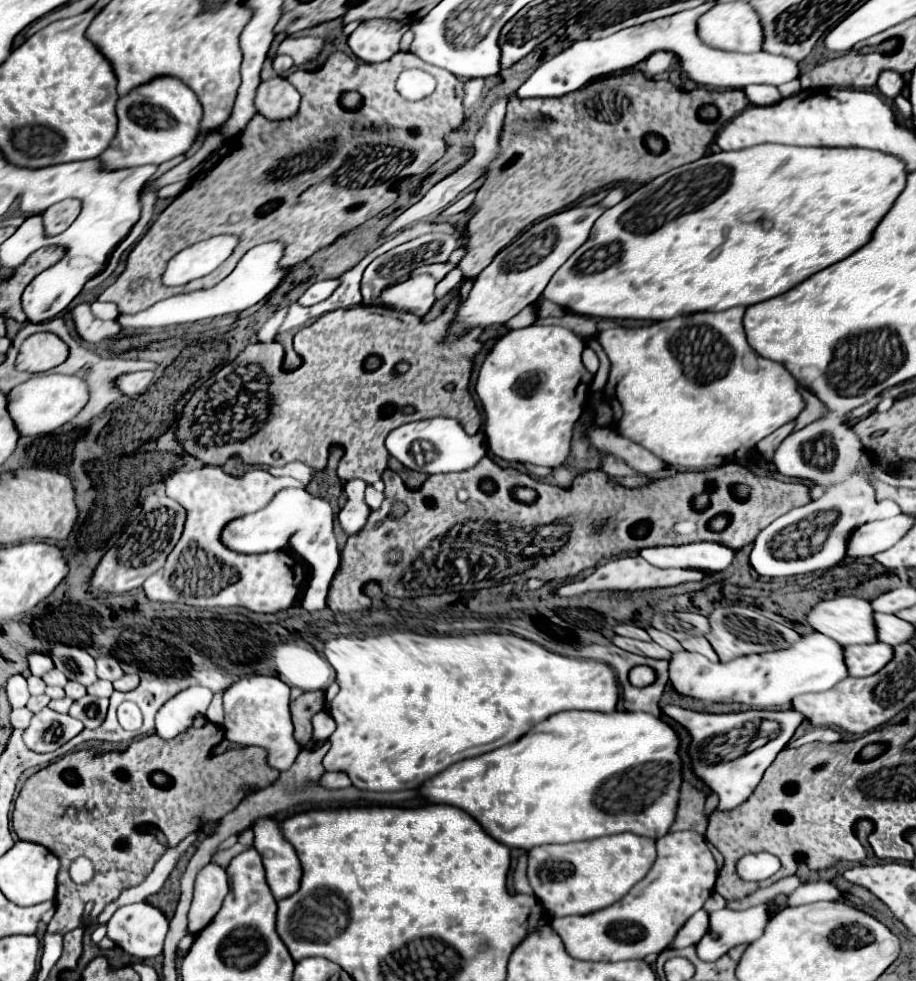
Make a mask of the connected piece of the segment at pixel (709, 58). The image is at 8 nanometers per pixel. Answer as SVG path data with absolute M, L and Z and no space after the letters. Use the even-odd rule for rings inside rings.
M685 10L667 16L667 22L659 22L655 30L659 30L659 46L663 46L663 50L671 50L673 54L677 54L681 60L681 70L697 84L715 88L745 88L749 84L781 86L801 76L801 62L793 58L773 54L727 54L715 50L707 46L701 38L695 38L695 34L691 34L691 22L695 22L695 14L687 14ZM683 30L687 30L687 34L683 34Z

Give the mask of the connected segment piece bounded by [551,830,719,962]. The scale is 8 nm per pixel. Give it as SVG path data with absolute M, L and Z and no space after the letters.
M685 830L685 832L671 832L657 840L657 860L649 874L635 884L629 894L625 894L619 902L613 906L607 906L603 910L585 914L585 916L563 916L555 918L551 922L553 930L561 936L565 950L569 956L577 960L589 960L589 962L621 962L621 960L639 960L647 954L659 954L663 952L679 932L679 928L697 912L703 908L705 900L713 894L715 880L717 880L719 868L717 862L707 846L707 840L703 834Z

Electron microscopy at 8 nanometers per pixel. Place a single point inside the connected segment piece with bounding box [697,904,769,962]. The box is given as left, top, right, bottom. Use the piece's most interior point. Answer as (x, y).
(726, 930)

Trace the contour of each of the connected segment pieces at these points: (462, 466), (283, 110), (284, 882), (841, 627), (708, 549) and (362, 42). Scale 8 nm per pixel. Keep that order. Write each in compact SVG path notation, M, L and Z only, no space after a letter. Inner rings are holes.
M429 418L429 420L417 420L417 422L407 422L393 432L389 432L385 446L393 458L397 458L403 466L415 472L425 472L425 474L445 474L445 472L463 472L473 468L485 454L487 454L487 440L483 434L469 436L463 426L453 420L453 418ZM413 442L429 442L435 458L423 458L423 448L421 452L413 452Z
M273 78L273 80L263 80L263 86L259 86L257 90L255 102L259 106L259 114L271 120L281 120L297 112L301 94L285 78Z
M261 818L253 824L255 840L253 846L263 858L267 872L267 884L275 900L289 898L299 890L301 864L289 842L283 840L279 824L271 818Z
M839 596L819 602L809 614L809 624L841 646L877 642L871 602L857 596Z
M713 542L645 548L639 554L657 568L695 568L701 572L719 572L727 568L735 556L731 548Z
M365 20L351 36L349 48L363 62L383 62L399 52L401 36L409 24L397 20Z

